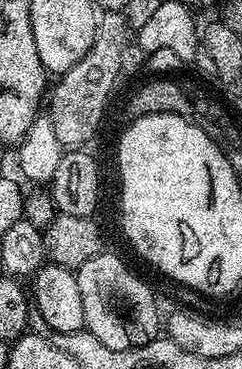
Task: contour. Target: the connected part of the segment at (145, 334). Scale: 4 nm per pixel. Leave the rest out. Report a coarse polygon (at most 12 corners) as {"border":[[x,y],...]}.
{"border":[[101,251],[75,270],[87,332],[114,351],[161,336],[151,287]]}

